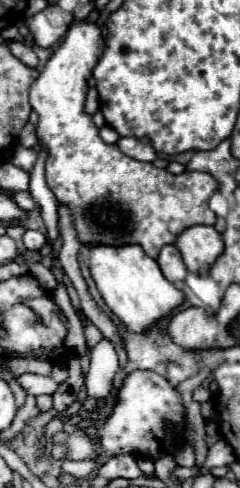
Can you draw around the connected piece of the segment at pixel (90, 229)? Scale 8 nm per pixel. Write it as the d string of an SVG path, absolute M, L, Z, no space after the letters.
M76 21L60 47L46 61L42 73L30 87L30 105L38 113L36 135L48 151L46 157L46 183L60 203L72 211L72 221L78 233L78 239L84 247L110 245L140 245L148 257L156 259L164 245L176 243L176 237L194 225L214 225L216 213L210 209L208 201L218 191L218 181L204 171L186 171L182 175L172 175L168 169L158 169L154 163L142 163L124 155L118 145L108 145L100 139L98 127L92 121L92 115L84 111L84 101L88 93L88 77L98 63L104 49L102 31L94 23Z

